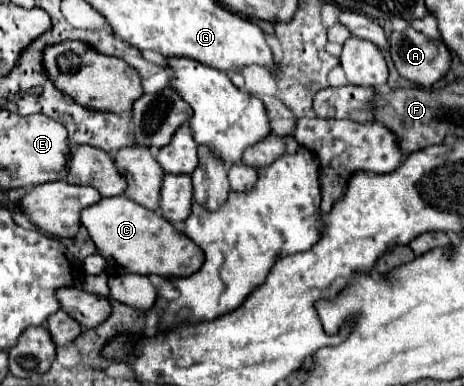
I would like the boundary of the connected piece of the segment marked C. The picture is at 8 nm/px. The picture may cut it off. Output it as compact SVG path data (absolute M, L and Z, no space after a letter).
M113 196L113 198L101 198L97 204L85 208L81 212L81 224L87 228L89 238L97 246L97 252L109 262L109 258L115 262L115 266L123 272L135 272L135 274L159 274L159 276L189 276L195 274L203 264L203 250L195 246L183 232L175 230L163 216L159 216L153 210L147 210L139 204L135 204L127 196Z

